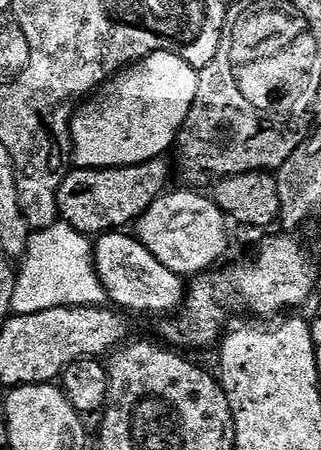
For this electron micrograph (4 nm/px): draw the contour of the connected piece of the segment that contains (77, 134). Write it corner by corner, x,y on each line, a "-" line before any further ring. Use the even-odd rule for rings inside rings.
154,52
147,58
140,59
113,75
100,87
101,94
94,93
88,100
82,101
73,123
69,126
69,138
73,141
73,158
78,167
102,168
139,165
158,157
171,138
157,134
165,113
177,102
176,74
181,70
182,59
176,53
162,54

